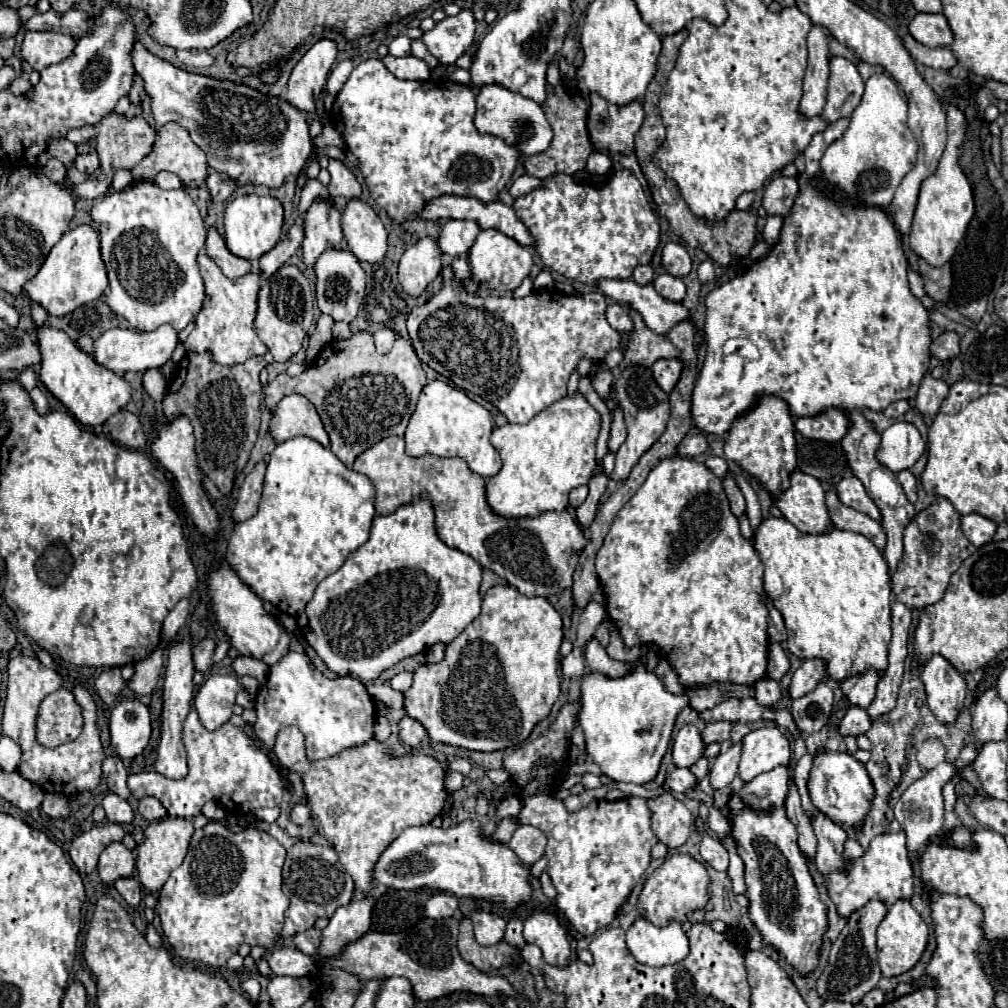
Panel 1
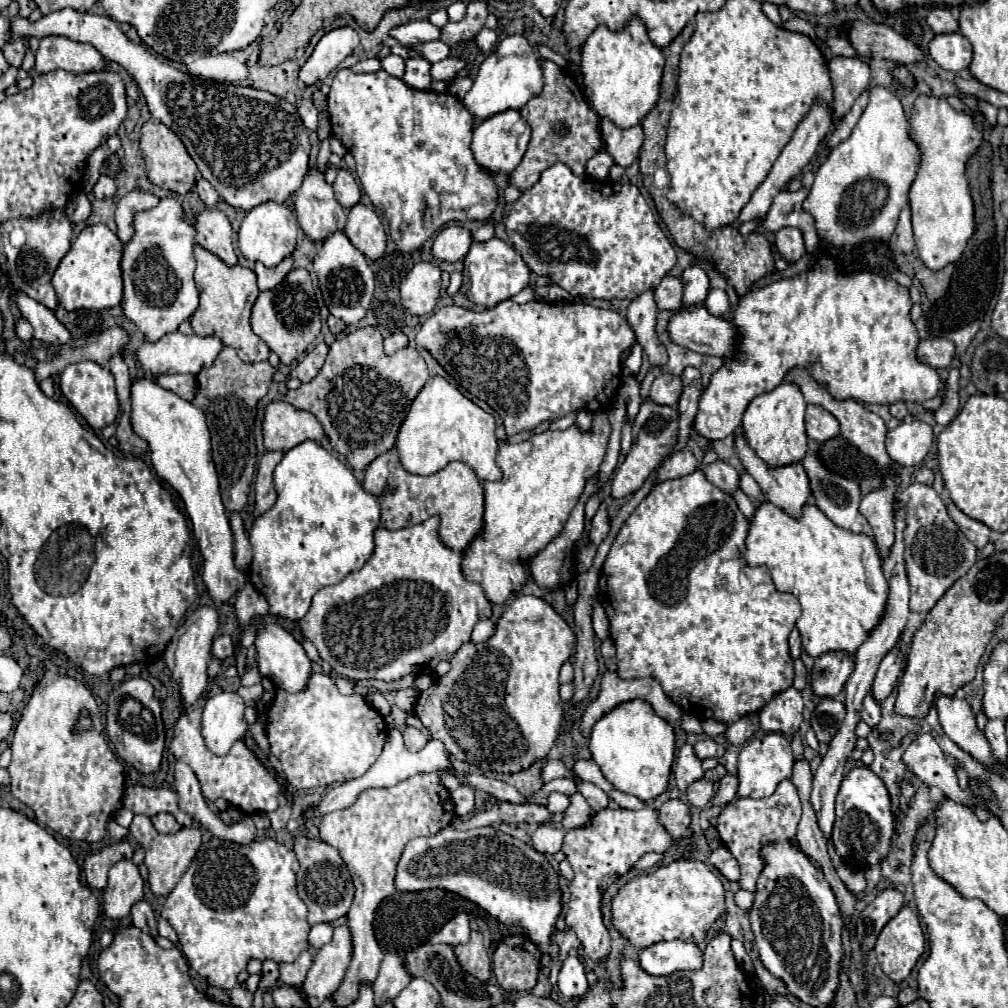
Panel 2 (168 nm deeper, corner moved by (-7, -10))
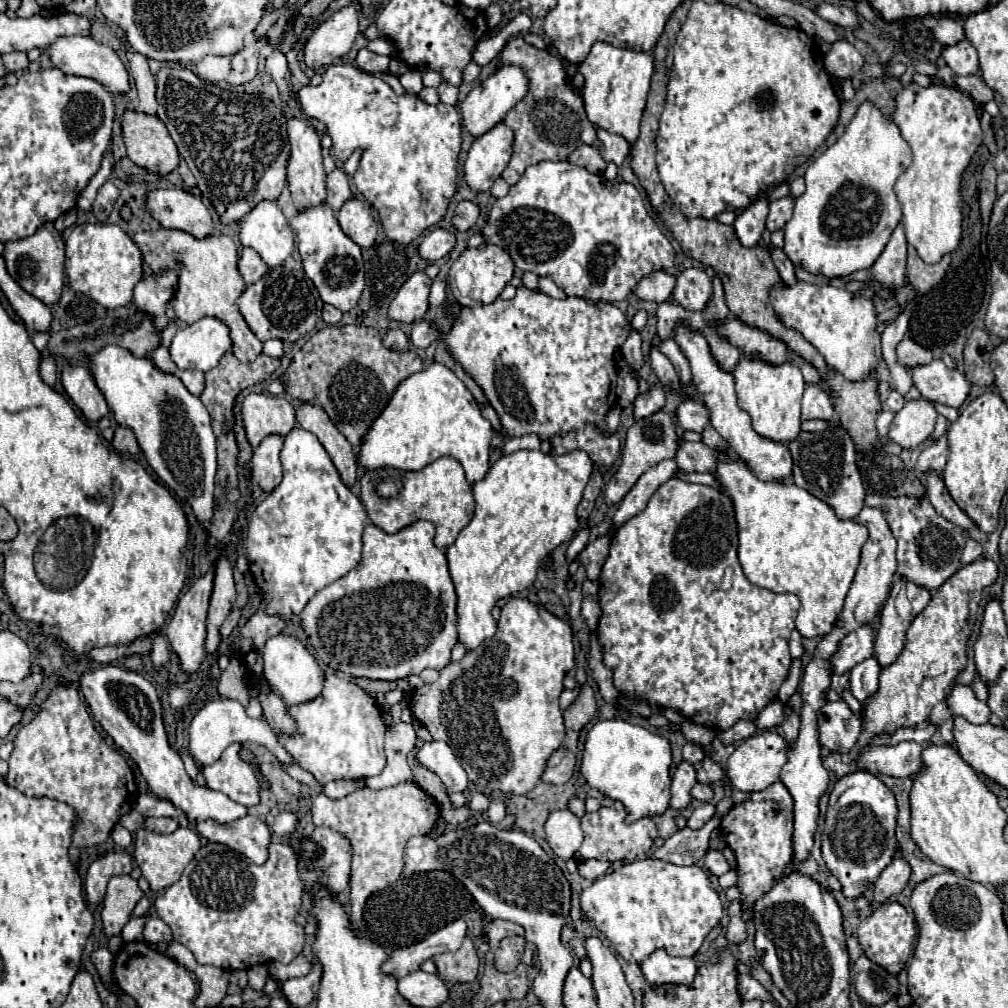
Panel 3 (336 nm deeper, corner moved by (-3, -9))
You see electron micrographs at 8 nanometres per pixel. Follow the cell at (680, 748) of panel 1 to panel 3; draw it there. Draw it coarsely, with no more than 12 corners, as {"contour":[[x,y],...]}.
{"contour":[[682,761],[672,775],[670,807],[684,809],[696,769]]}

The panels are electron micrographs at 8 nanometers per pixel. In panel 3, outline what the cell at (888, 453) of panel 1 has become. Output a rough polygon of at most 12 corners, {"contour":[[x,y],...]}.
{"contour":[[906,401],[888,437],[912,451],[932,435],[932,401]]}

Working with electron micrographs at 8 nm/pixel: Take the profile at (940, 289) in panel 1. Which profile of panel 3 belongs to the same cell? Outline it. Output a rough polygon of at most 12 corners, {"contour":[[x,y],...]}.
{"contour":[[908,247],[908,281],[920,295],[944,279],[950,255],[928,265]]}

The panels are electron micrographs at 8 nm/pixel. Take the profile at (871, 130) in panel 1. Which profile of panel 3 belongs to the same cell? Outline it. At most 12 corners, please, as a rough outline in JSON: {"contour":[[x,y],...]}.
{"contour":[[862,103],[806,169],[784,253],[810,273],[872,267],[902,219],[912,151]]}

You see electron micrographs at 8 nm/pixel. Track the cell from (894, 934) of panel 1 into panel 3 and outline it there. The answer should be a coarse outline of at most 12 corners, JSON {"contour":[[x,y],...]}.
{"contour":[[896,901],[858,925],[866,957],[892,975],[904,969],[914,919]]}

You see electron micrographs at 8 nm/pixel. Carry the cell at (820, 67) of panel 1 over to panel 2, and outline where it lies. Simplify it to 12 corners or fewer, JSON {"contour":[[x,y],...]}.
{"contour":[[816,102],[798,124],[740,222],[768,214],[774,196],[804,170],[832,130]]}

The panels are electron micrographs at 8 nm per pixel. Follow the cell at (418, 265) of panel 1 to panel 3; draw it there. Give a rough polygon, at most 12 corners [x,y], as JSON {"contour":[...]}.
{"contour":[[416,271],[390,303],[390,319],[420,321],[432,279]]}

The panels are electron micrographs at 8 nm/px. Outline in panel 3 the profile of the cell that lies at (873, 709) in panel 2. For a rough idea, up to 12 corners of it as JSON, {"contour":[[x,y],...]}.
{"contour":[[874,657],[850,671],[850,691],[862,705],[878,691]]}

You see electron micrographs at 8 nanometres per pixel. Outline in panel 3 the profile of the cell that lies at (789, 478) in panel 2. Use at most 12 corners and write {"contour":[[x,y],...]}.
{"contour":[[678,325],[696,395],[728,447],[762,481],[792,475],[786,445],[756,435],[700,333]]}

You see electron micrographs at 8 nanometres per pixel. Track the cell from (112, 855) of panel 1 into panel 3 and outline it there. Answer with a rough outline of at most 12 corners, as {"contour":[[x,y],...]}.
{"contour":[[114,875],[102,903],[108,937],[130,921],[142,889],[130,875]]}

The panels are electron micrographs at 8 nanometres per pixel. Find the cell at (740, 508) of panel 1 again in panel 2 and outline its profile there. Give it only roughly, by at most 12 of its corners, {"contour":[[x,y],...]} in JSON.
{"contour":[[716,460],[700,466],[714,486],[726,494],[740,486],[738,472]]}

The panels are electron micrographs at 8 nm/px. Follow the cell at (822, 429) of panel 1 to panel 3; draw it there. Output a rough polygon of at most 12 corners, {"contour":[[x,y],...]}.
{"contour":[[818,385],[802,397],[802,421],[832,421],[834,405]]}

